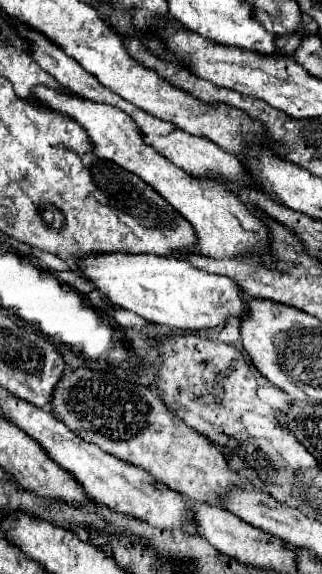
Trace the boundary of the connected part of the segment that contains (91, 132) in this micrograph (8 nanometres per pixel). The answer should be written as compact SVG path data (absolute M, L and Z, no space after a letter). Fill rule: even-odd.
M35 86L33 96L45 106L79 122L87 130L87 136L91 138L95 154L99 158L111 160L123 170L137 174L143 182L147 182L153 190L157 190L157 194L161 194L181 216L185 216L189 224L195 228L199 240L197 248L205 256L235 258L251 252L261 252L267 248L269 240L267 226L261 224L255 216L251 216L251 212L247 212L243 202L239 202L231 192L227 192L217 180L195 178L183 168L171 164L171 160L167 160L161 152L157 152L143 140L137 124L123 110L109 104L91 102L79 96L69 96L47 86Z

